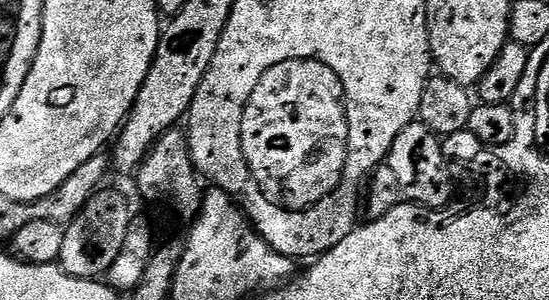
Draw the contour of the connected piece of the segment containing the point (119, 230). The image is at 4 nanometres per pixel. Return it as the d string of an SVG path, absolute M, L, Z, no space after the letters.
M106 190L95 191L86 208L75 219L71 219L65 228L60 266L77 279L97 280L105 276L112 269L116 257L120 257L120 249L124 249L124 237L128 237L132 218L130 203L120 192Z

